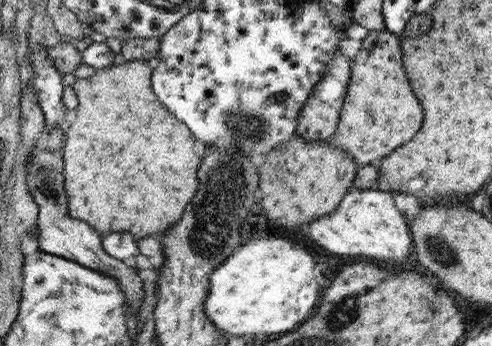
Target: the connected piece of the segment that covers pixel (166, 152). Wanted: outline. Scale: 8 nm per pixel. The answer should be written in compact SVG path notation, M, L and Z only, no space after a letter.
M127 61L98 69L94 76L79 79L74 86L79 98L80 122L70 127L63 151L68 164L72 216L90 222L102 234L124 230L134 238L160 234L182 218L186 204L198 190L200 158L192 150L194 136L184 122L176 120L158 102L159 97L151 86L153 72L146 61Z

